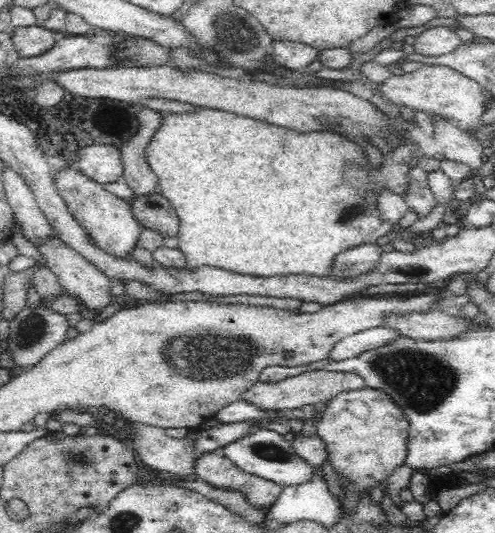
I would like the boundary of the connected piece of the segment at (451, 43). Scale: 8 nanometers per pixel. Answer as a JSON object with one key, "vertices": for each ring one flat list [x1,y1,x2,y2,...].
{"vertices":[[433,27,415,36,411,48,421,56,439,56,455,50,461,44,452,28]]}

